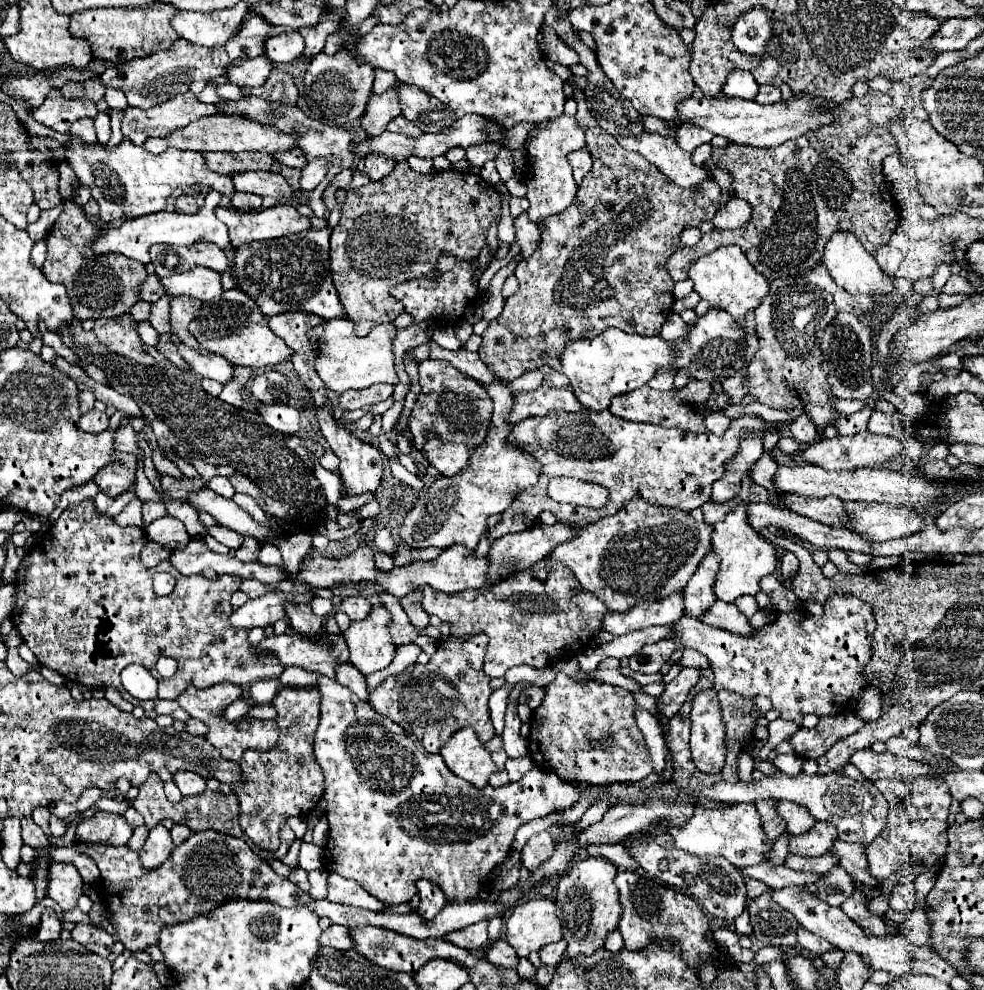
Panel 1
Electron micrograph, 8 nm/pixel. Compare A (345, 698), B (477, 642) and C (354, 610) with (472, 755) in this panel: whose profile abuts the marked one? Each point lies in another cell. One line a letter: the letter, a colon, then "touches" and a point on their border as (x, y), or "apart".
A: touches (459, 776)
B: touches (459, 730)
C: apart

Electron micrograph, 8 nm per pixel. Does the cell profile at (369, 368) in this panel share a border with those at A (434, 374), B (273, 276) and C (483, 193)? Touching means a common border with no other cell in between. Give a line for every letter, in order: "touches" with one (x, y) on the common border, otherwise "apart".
A: apart
B: touches (334, 317)
C: touches (368, 331)

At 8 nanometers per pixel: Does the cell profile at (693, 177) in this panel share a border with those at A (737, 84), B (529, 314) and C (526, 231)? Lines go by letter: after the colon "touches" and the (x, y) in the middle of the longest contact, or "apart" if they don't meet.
A: apart
B: touches (656, 166)
C: apart

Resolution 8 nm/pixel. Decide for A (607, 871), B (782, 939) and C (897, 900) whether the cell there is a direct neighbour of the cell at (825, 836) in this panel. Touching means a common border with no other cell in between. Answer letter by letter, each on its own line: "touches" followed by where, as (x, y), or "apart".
A: apart
B: apart
C: apart

